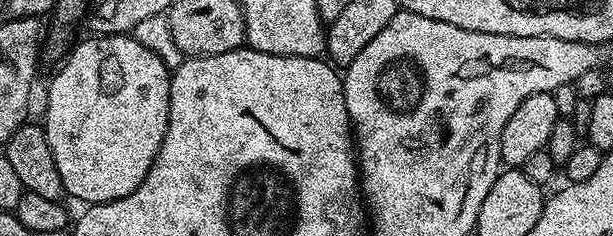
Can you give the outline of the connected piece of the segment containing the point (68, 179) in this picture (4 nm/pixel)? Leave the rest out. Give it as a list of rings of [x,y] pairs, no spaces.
[[[133,34],[124,35],[103,35],[101,37],[89,37],[83,43],[78,43],[74,47],[74,52],[65,56],[62,68],[50,79],[50,88],[46,91],[46,123],[44,130],[46,140],[52,149],[52,157],[56,157],[56,169],[60,169],[60,181],[64,181],[64,189],[69,198],[79,199],[82,205],[93,205],[95,203],[107,203],[116,201],[120,197],[128,197],[144,181],[148,169],[152,169],[152,161],[156,161],[156,153],[164,141],[164,133],[168,129],[170,120],[170,77],[171,68],[160,61],[160,57],[152,51],[140,45]]]

